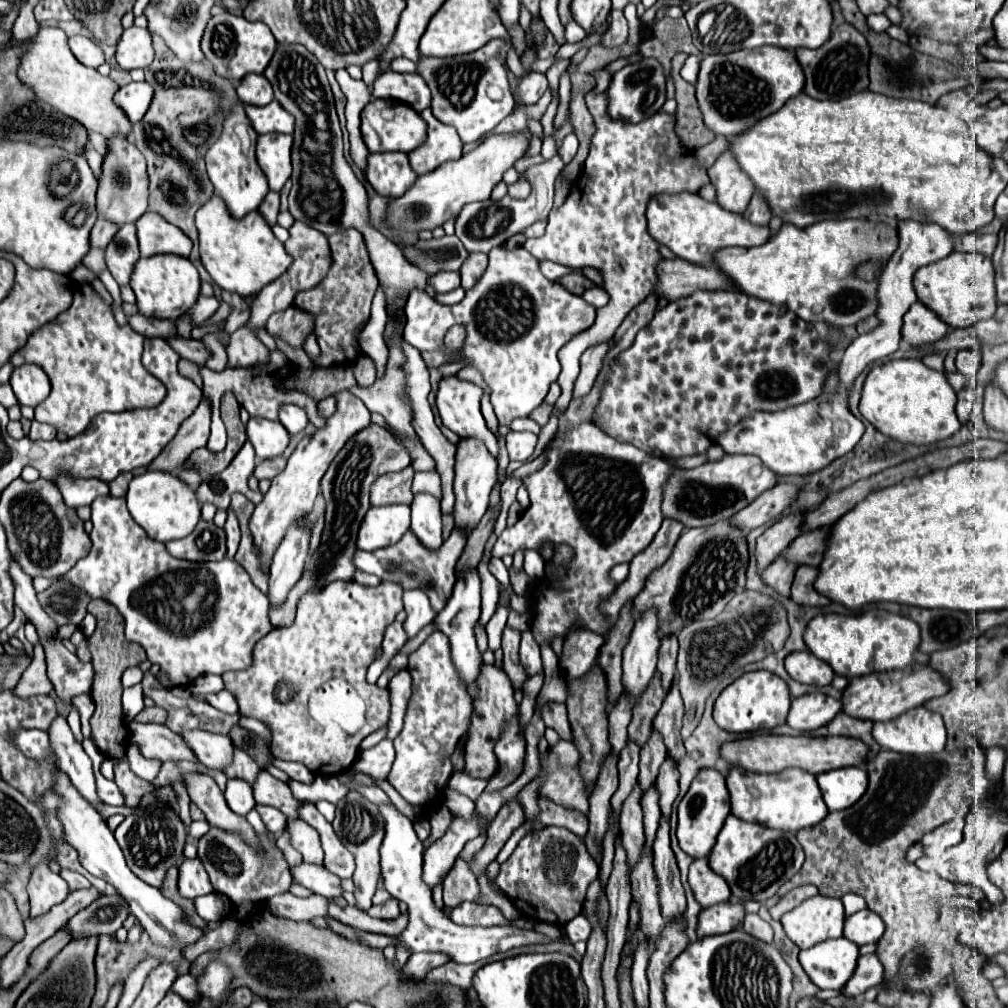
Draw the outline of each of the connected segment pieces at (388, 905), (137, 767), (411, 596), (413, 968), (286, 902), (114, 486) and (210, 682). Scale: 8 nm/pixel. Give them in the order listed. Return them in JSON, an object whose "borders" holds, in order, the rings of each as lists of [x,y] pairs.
{"borders":[[[[390,898],[390,900],[388,900],[388,902],[384,902],[384,904],[372,906],[368,912],[370,912],[370,916],[374,916],[374,918],[394,920],[394,918],[398,918],[398,914],[400,914],[400,910],[398,910],[398,900]]],[[[130,744],[130,746],[128,746],[128,760],[130,760],[132,772],[134,772],[136,776],[140,776],[142,780],[148,780],[148,782],[152,782],[152,780],[158,776],[160,766],[162,766],[160,760],[150,760],[150,758],[142,756],[138,744]]],[[[420,588],[404,592],[404,610],[408,614],[408,618],[404,622],[404,630],[410,638],[414,638],[436,616],[430,602],[428,602],[426,592],[422,592]]],[[[418,952],[418,954],[412,954],[412,956],[410,956],[410,960],[408,960],[408,964],[402,968],[402,972],[406,972],[404,976],[406,976],[408,980],[420,982],[420,980],[426,976],[428,970],[432,970],[432,968],[436,968],[436,966],[442,966],[442,964],[446,964],[446,962],[450,962],[450,956],[438,956],[438,952],[434,952],[434,954]]],[[[286,892],[286,894],[278,894],[270,898],[268,910],[278,918],[286,918],[294,922],[308,922],[316,916],[326,916],[328,904],[330,900],[318,894],[312,894],[310,898],[296,898],[294,894]]],[[[131,472],[120,474],[114,482],[110,482],[110,494],[114,494],[114,496],[126,496],[128,485],[132,478]]],[[[203,675],[194,680],[188,686],[193,695],[214,694],[218,690],[224,689],[224,682],[218,675]]]]}

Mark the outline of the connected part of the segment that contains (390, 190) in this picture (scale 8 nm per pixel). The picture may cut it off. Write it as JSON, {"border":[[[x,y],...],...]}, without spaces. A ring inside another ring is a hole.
{"border":[[[380,152],[380,154],[370,154],[368,156],[368,168],[366,168],[366,180],[372,184],[372,188],[380,194],[380,196],[386,196],[386,198],[398,198],[398,196],[402,196],[412,184],[414,184],[414,180],[416,180],[418,176],[414,174],[414,170],[412,170],[412,174],[410,174],[410,164],[408,164],[408,154],[404,154],[404,152]]]}

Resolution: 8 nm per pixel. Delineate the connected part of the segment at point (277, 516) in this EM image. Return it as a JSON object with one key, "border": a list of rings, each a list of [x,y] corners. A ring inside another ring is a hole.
{"border":[[[342,390],[342,392],[336,392],[334,398],[336,398],[336,412],[326,420],[326,428],[318,428],[312,436],[306,436],[298,442],[296,450],[288,458],[284,472],[280,472],[272,480],[270,490],[264,494],[264,500],[256,506],[252,518],[250,518],[250,530],[254,536],[254,544],[262,552],[264,568],[268,568],[272,564],[272,556],[274,556],[280,540],[284,538],[288,526],[294,520],[312,512],[314,500],[318,496],[318,484],[320,484],[324,472],[328,470],[330,462],[334,460],[334,456],[340,452],[342,444],[346,444],[346,440],[350,440],[350,436],[354,436],[360,430],[364,430],[366,426],[370,426],[368,408],[352,392]]]}

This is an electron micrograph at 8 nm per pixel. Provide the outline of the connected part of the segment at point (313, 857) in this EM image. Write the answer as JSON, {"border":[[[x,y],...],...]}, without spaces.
{"border":[[[290,820],[284,830],[290,834],[292,846],[304,856],[304,862],[322,864],[324,852],[322,852],[320,836],[312,826],[308,826],[304,820]]]}

